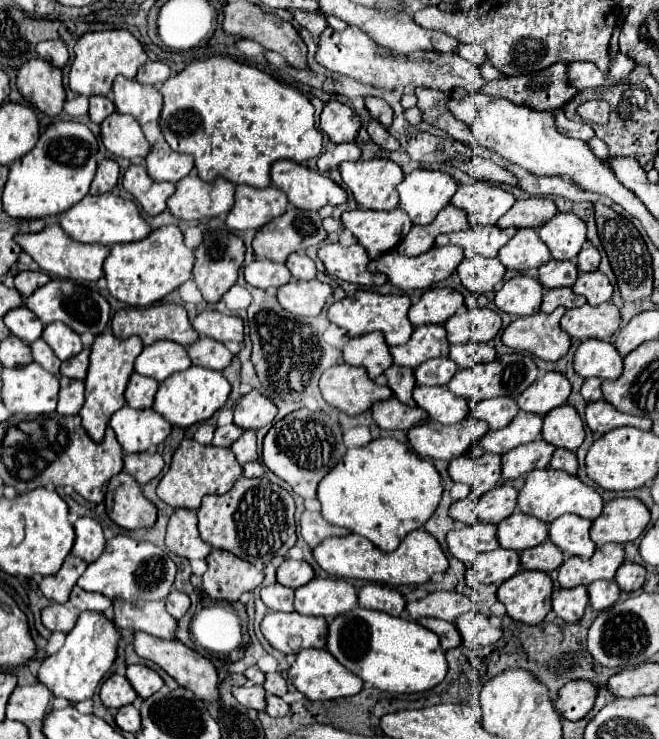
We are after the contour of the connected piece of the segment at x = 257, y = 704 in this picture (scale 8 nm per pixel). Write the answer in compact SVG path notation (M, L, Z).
M242 685L242 687L232 687L232 695L250 709L264 711L266 707L266 691L260 685Z

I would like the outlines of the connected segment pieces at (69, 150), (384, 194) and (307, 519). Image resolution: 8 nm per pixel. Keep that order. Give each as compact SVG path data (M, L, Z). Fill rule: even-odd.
M58 121L46 127L36 147L10 165L10 175L2 191L4 211L20 219L54 217L76 205L90 187L96 171L98 141L84 123Z
M390 159L344 161L340 163L342 181L364 209L392 210L398 207L396 185L404 179L402 169Z
M304 511L304 513L302 513L302 519L300 519L300 533L302 533L304 541L306 541L310 547L316 547L316 545L320 545L324 539L328 539L328 537L344 537L344 535L348 535L350 531L344 529L344 527L330 525L330 523L322 517L322 513Z

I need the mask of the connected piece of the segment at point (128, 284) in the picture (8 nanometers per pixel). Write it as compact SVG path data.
M176 225L154 229L148 237L140 241L114 245L108 259L104 261L110 295L132 307L146 307L160 301L192 277L192 267L194 253L184 245L184 237Z

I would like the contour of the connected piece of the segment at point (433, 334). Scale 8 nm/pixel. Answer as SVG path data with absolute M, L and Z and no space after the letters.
M422 325L414 329L406 345L390 347L390 353L396 365L414 369L432 357L448 357L448 347L450 343L442 325Z

